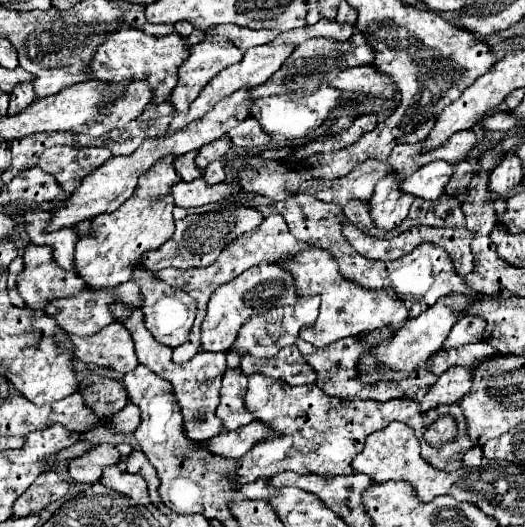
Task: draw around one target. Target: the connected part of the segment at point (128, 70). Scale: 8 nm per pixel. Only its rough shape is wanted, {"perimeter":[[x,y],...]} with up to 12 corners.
{"perimeter":[[121,27],[97,49],[93,79],[147,79],[167,101],[189,45]]}

